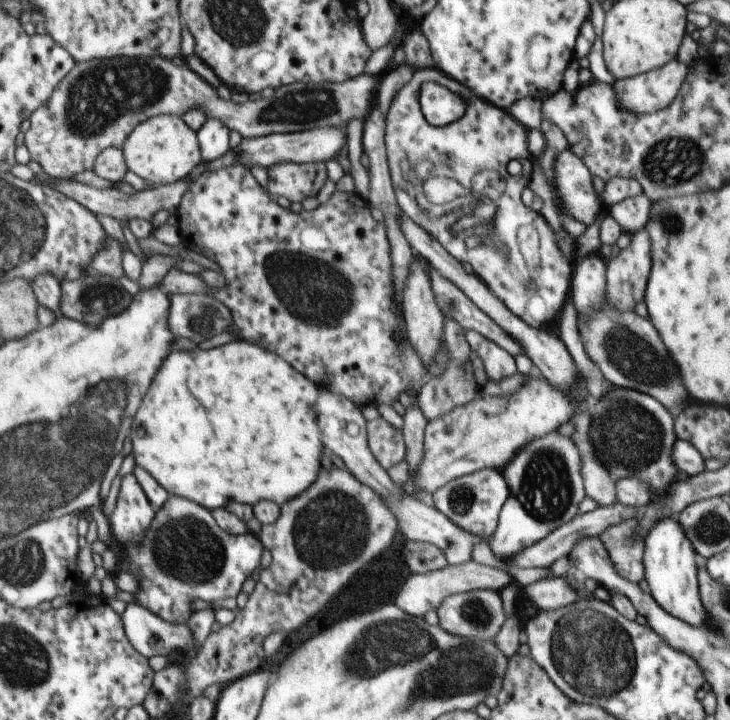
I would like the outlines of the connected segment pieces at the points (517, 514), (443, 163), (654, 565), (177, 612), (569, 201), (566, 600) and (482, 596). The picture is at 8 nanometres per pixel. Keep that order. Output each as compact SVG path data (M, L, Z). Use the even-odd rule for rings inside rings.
M556 430L544 438L534 440L501 470L511 495L502 507L496 534L488 540L496 558L503 562L512 560L518 556L518 552L532 548L557 528L576 518L585 487L582 484L581 462L577 444L570 437L560 436Z
M436 67L414 70L408 84L396 92L388 108L385 124L388 132L385 147L388 150L389 173L400 210L432 235L452 257L461 263L469 263L473 272L484 280L492 294L495 294L498 300L502 300L512 314L516 314L532 328L549 330L551 325L558 322L564 304L569 301L573 263L560 252L554 231L542 217L542 212L536 212L532 207L528 208L520 200L532 178L532 156L526 148L526 130L510 114L492 104L488 108L486 100L478 98L476 94L472 96L464 84L454 82L452 77L446 76ZM429 80L446 86L466 100L467 109L460 120L444 127L431 126L426 122L420 110L419 98L422 82ZM512 160L518 160L522 165L522 172L518 176L508 173L508 162Z
M676 516L656 520L654 528L646 536L643 556L645 579L654 600L666 612L695 627L702 627L710 620L709 612L701 600L700 570L697 568L699 560L692 541Z
M170 495L166 506L157 512L146 538L137 548L126 549L124 570L140 578L140 592L135 594L138 603L174 624L187 620L194 600L212 603L236 598L246 578L260 568L262 550L264 545L248 530L241 535L224 532L206 508Z
M569 148L555 158L554 186L568 214L591 226L600 212L600 198L592 188L588 165Z
M565 576L540 579L523 588L528 600L532 600L539 610L554 610L572 604L578 596L577 589L567 582Z
M475 590L462 594L448 596L437 610L439 625L446 632L462 638L478 638L478 640L493 640L502 630L505 616L500 592L496 590Z

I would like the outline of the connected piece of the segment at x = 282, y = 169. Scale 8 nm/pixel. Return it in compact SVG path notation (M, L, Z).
M326 162L280 163L267 168L268 185L272 196L287 198L292 202L301 202L318 192L326 182Z

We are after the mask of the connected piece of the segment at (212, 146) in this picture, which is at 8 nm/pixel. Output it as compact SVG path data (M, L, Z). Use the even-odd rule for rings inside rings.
M216 118L207 119L204 126L197 130L205 162L220 158L233 150L230 145L230 133L230 128Z

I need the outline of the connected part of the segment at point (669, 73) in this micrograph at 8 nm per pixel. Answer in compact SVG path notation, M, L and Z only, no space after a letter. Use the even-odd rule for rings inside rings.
M672 60L656 71L632 79L615 80L614 92L621 107L628 112L650 114L670 106L688 74L688 65Z

